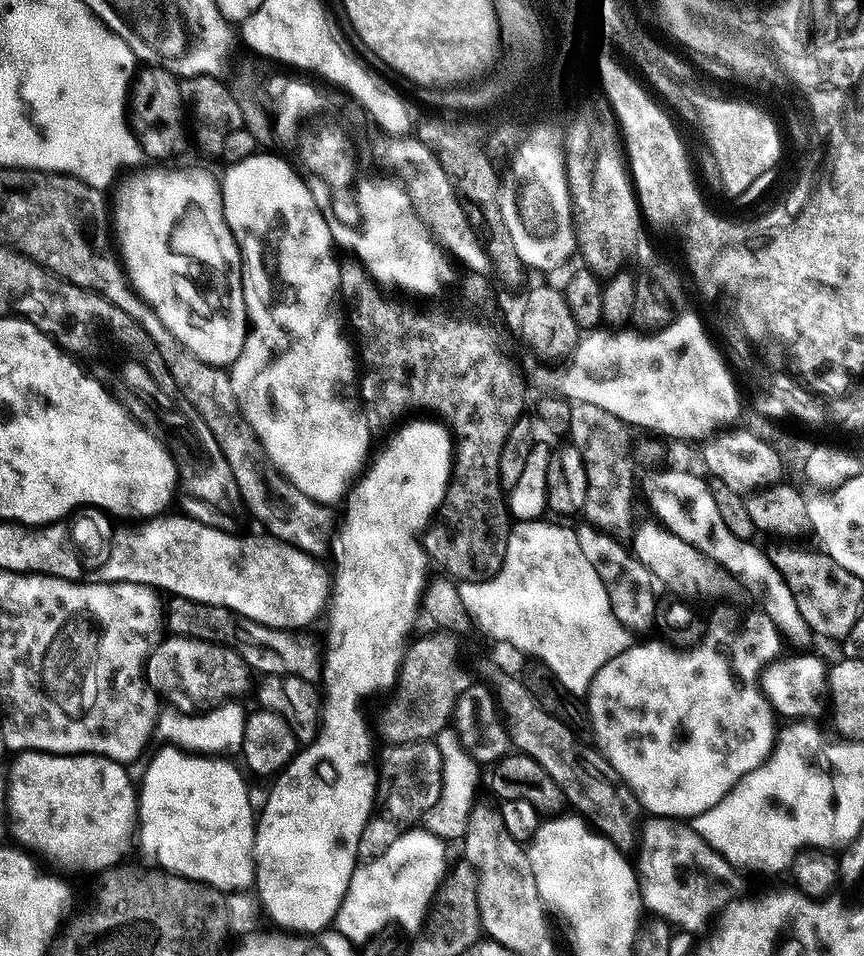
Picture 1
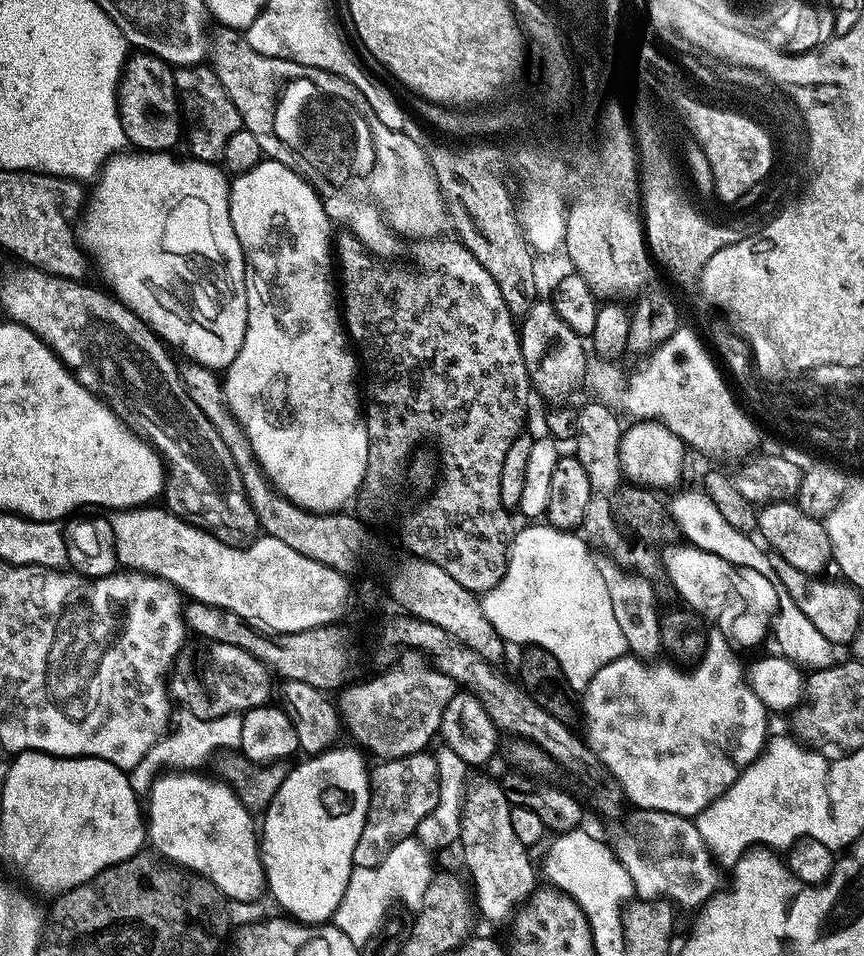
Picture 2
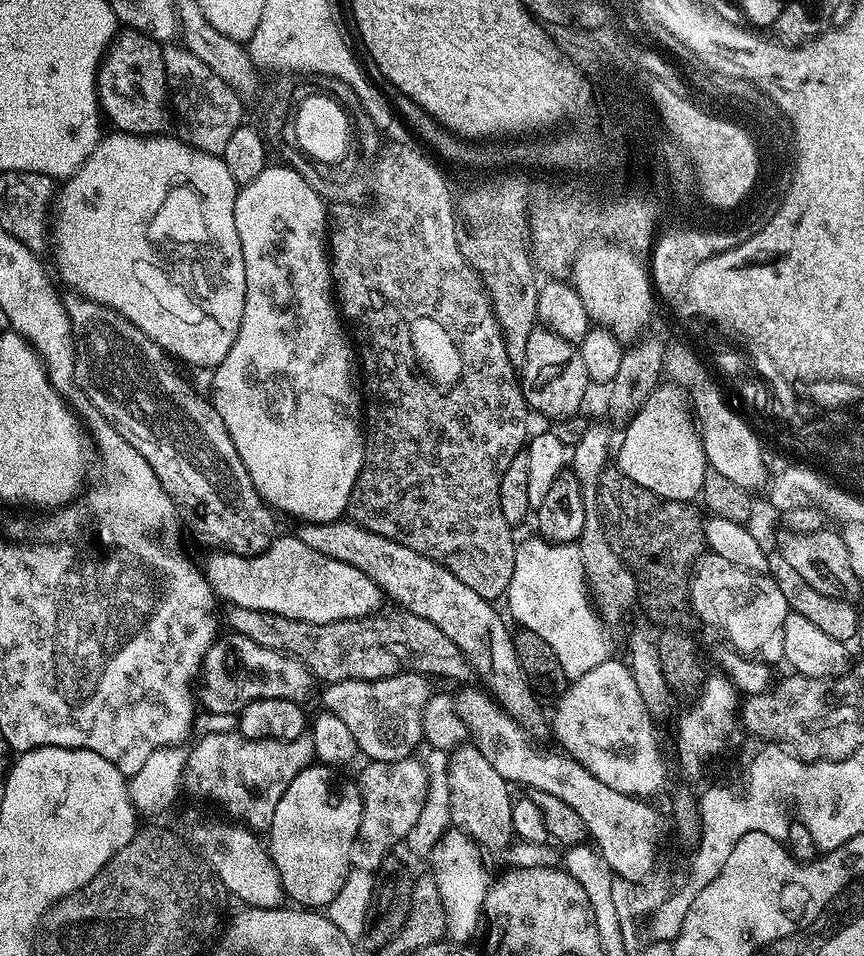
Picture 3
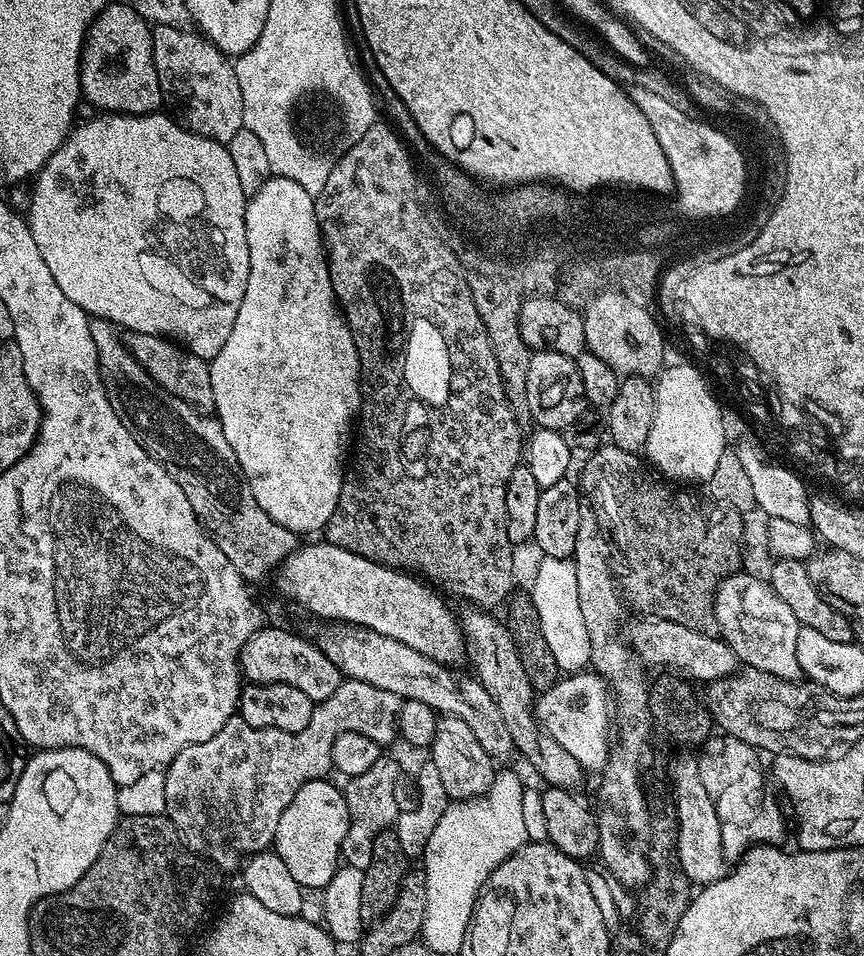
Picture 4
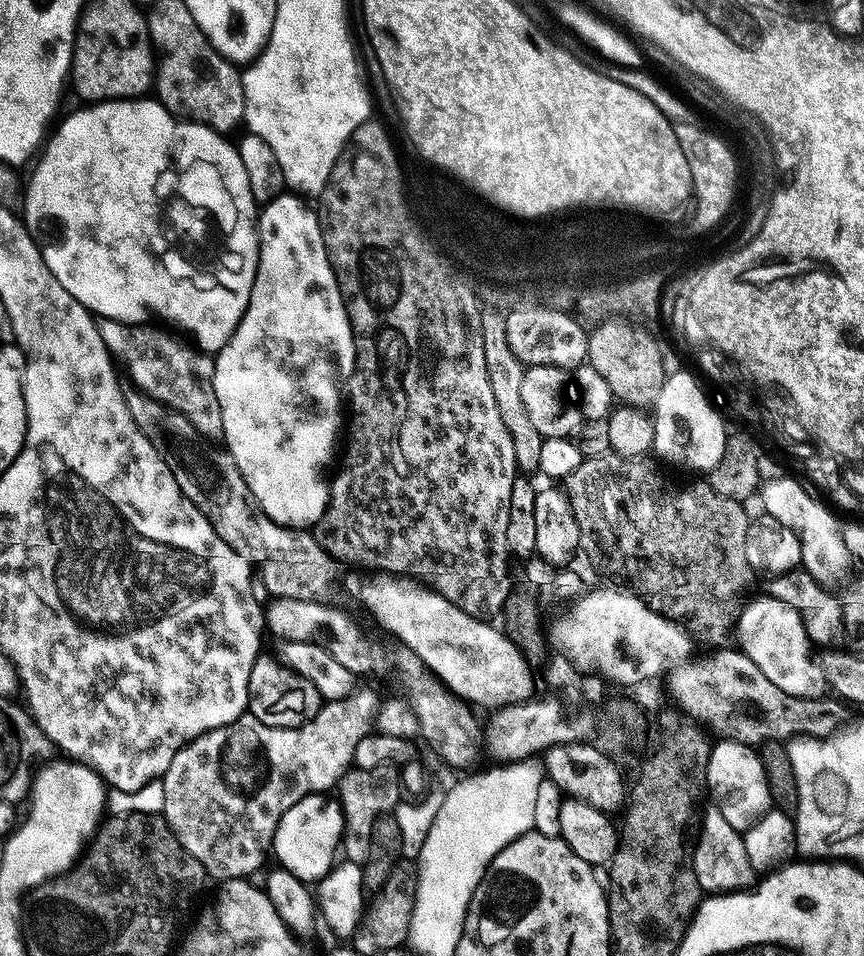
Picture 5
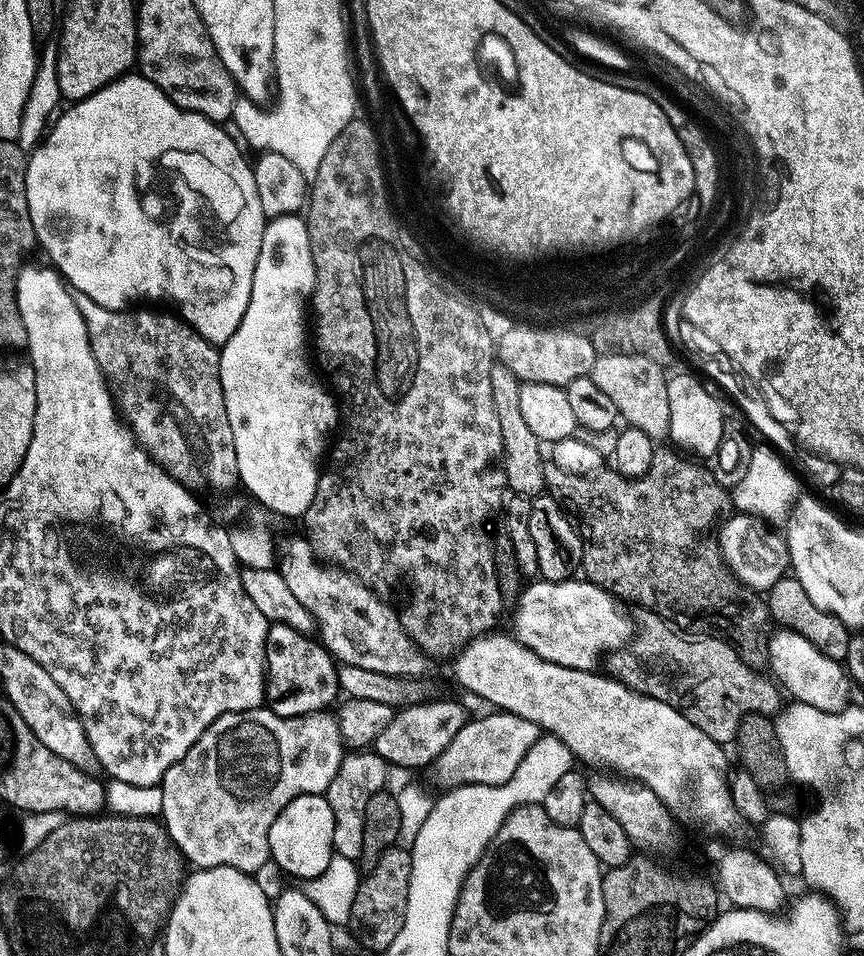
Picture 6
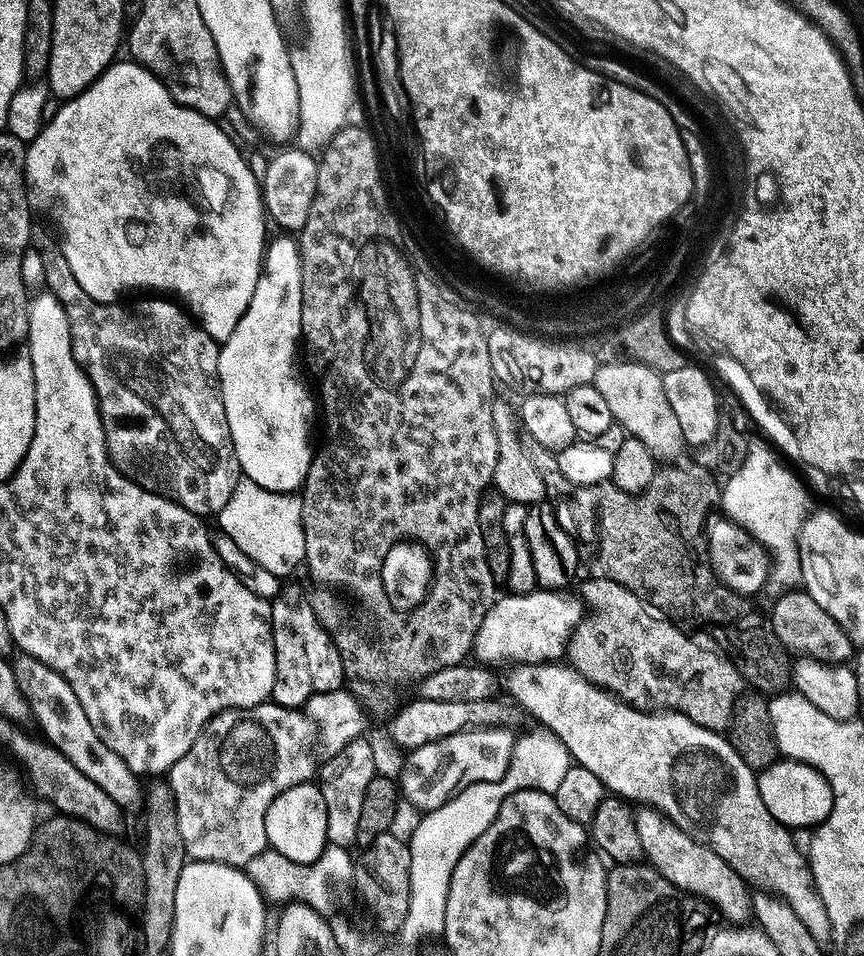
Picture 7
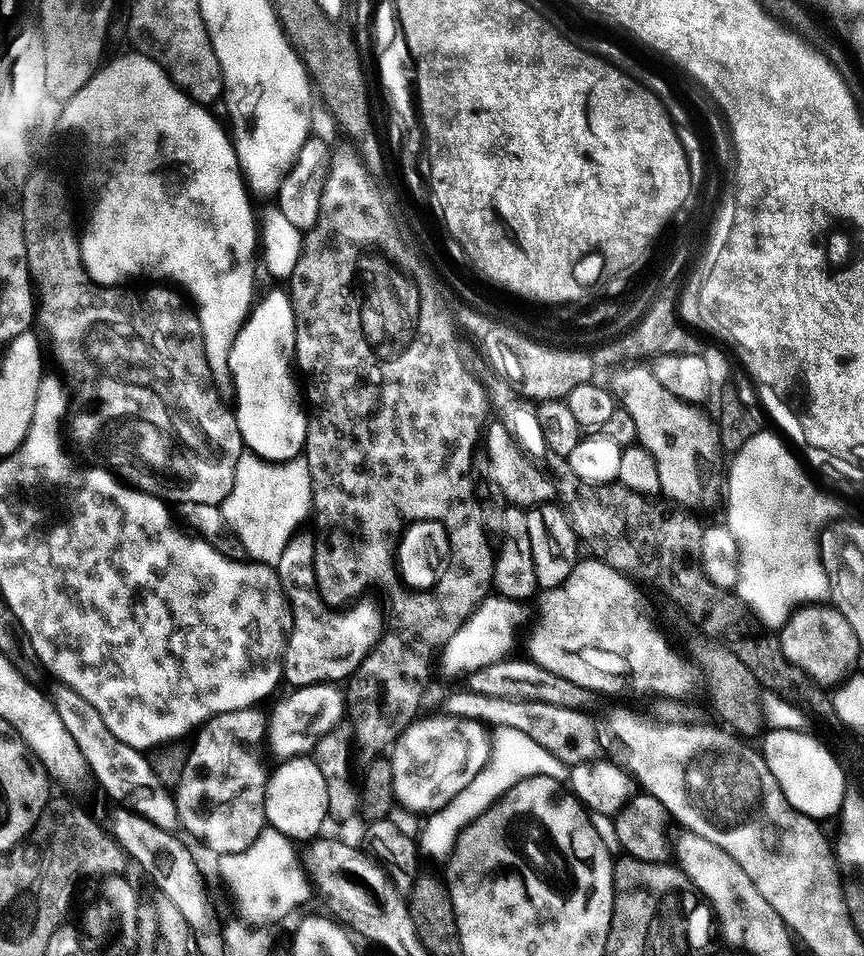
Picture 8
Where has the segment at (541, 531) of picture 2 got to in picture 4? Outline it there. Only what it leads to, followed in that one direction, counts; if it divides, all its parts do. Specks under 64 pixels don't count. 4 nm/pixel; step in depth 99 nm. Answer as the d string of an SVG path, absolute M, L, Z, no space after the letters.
M544 556L541 564L536 568L536 577L532 580L530 595L534 602L534 610L538 610L538 622L542 622L542 634L546 634L546 642L554 654L554 662L558 662L561 673L575 674L583 672L589 667L590 638L587 637L586 625L582 620L582 611L578 602L578 578L576 565L571 559L550 558Z

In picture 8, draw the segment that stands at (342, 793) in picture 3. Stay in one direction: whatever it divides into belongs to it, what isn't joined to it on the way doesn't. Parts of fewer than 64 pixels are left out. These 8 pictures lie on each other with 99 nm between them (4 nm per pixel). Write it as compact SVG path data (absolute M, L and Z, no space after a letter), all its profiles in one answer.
M293 756L277 765L268 777L264 799L265 821L293 842L308 842L319 837L320 827L324 820L329 819L326 778L322 778L322 770L318 770L315 759L308 756Z

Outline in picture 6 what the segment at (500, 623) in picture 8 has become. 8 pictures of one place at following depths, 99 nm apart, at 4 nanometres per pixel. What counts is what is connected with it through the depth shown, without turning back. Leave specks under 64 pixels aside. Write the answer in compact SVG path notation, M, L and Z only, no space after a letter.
M583 578L537 579L532 583L525 587L520 601L514 605L514 636L546 662L591 672L601 667L600 659L604 655L619 653L623 649L620 647L633 639L634 620L632 624L631 618L620 609L623 607L616 597L596 584L590 584Z

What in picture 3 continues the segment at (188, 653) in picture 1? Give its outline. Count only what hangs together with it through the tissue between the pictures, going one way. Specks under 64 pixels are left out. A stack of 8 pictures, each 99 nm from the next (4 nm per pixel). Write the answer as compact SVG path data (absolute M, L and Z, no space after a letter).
M235 634L221 635L208 655L204 657L204 666L202 669L202 684L204 680L204 690L200 693L201 703L209 708L212 716L230 716L235 717L245 706L255 700L262 698L282 698L283 700L295 700L305 702L312 696L312 691L318 687L318 681L313 675L311 669L307 667L296 656L289 656L287 652L270 650L258 642L254 642L245 636Z

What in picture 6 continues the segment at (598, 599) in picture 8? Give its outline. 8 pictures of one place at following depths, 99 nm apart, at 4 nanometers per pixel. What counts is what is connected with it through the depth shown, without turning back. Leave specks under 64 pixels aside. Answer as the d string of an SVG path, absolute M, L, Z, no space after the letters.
M644 612L642 618L644 621L641 624L639 621L638 631L634 636L636 652L640 656L616 654L611 657L611 675L621 680L626 687L658 702L666 702L666 706L674 706L674 710L678 710L698 730L702 730L702 734L706 734L715 744L721 746L728 746L728 743L731 745L735 741L738 726L748 716L772 718L781 711L781 689L767 675L764 677L763 671L751 668L742 662L739 654L724 640L713 636L689 638L653 612Z

